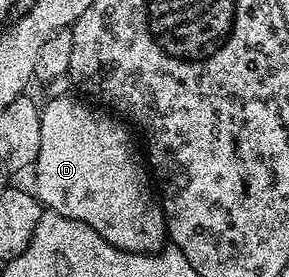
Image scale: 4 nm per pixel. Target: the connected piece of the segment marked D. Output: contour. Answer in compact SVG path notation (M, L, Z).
M55 98L42 107L41 152L33 167L36 172L33 193L47 210L89 224L89 228L109 240L109 244L123 251L156 253L166 243L167 221L162 205L157 201L144 155L140 147L139 150L135 147L135 138L127 131L128 123L112 116L106 109L98 109L75 98Z

